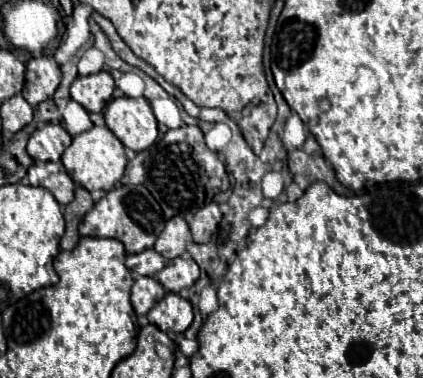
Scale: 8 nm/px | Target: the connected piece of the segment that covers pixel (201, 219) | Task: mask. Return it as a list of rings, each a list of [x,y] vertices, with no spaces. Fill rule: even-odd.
[[[208,203],[202,209],[198,209],[194,213],[194,217],[190,219],[190,231],[192,231],[192,239],[196,243],[208,243],[212,233],[218,229],[218,223],[222,221],[222,213],[218,209],[218,203]]]

